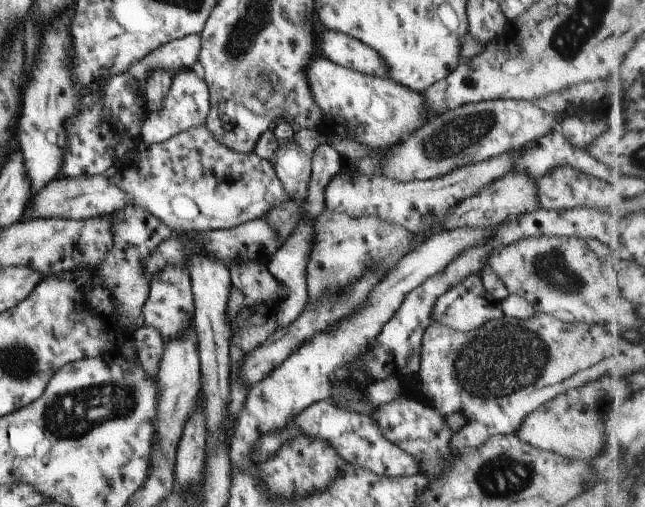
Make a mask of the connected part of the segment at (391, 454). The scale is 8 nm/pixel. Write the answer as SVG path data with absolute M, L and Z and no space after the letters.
M319 401L308 406L302 413L292 419L283 430L269 433L258 440L254 449L254 466L272 455L282 442L294 437L297 433L305 433L312 437L326 440L335 452L348 464L367 469L376 475L387 477L408 477L418 473L419 467L410 455L404 453L398 446L390 443L381 433L375 418L367 414L353 413L329 401Z

